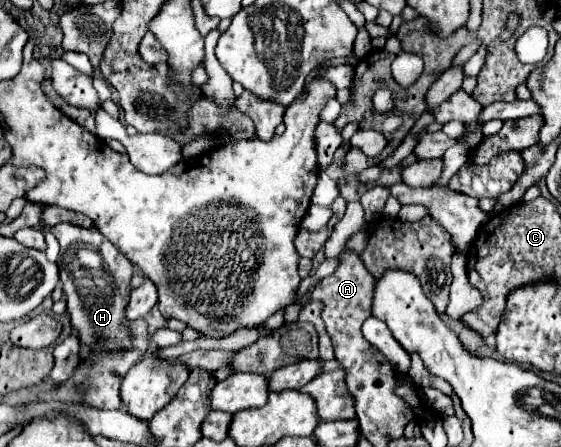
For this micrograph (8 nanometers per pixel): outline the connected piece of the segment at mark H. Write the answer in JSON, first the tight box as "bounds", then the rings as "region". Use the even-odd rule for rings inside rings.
{"bounds":[52,223,132,347],"region":[[[60,223],[52,227],[60,243],[60,279],[62,289],[68,299],[68,313],[72,317],[74,333],[80,337],[82,347],[90,347],[96,339],[102,345],[130,345],[128,321],[124,317],[124,307],[128,303],[130,293],[130,279],[132,279],[132,263],[98,231],[76,227],[68,223]],[[80,249],[90,249],[100,255],[100,267],[90,269],[80,261]]]}

